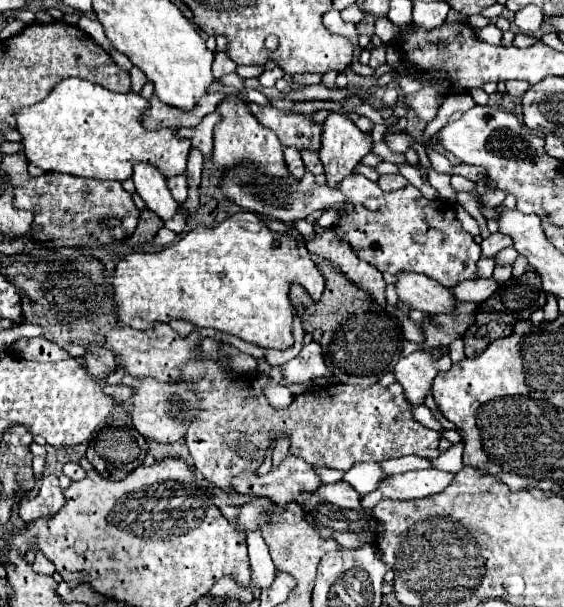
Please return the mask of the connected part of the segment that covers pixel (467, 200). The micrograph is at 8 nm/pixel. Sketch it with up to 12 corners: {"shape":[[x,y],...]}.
{"shape":[[457,193],[456,201],[478,222],[487,237],[486,219],[479,210],[478,198],[471,193]]}

